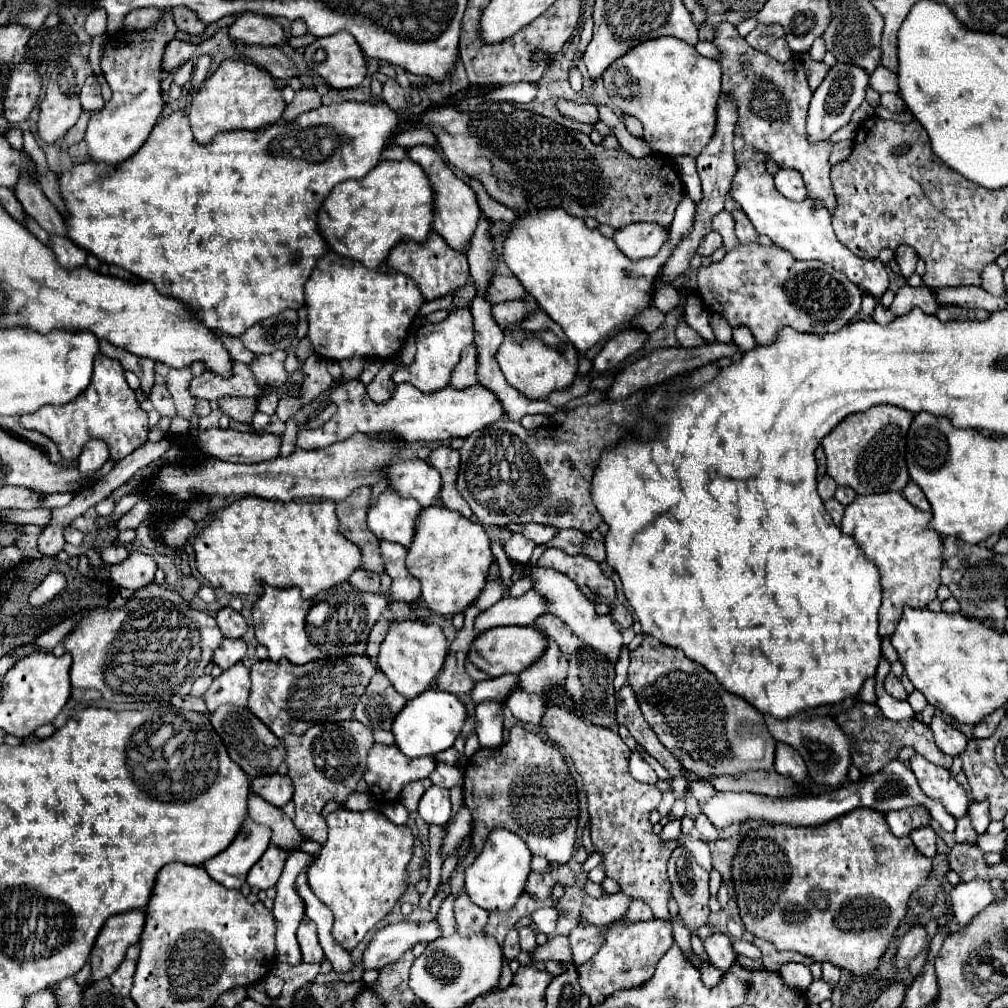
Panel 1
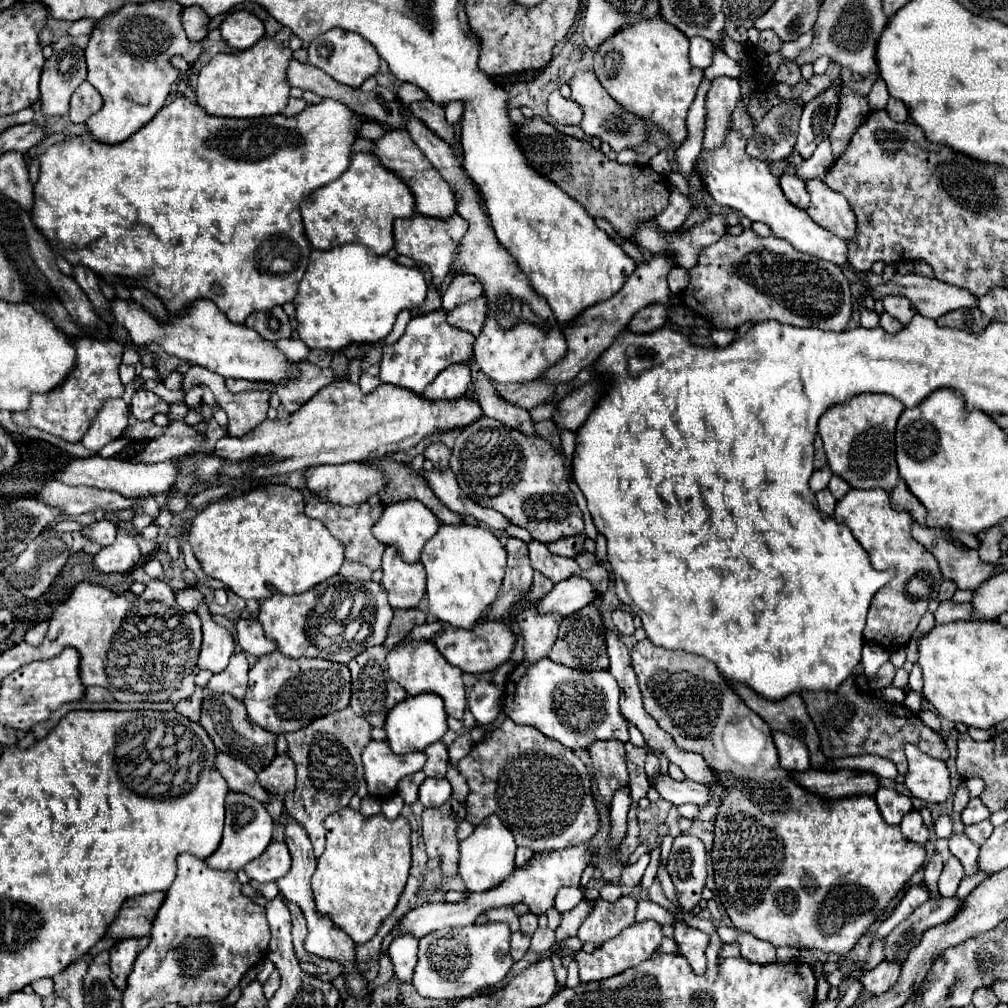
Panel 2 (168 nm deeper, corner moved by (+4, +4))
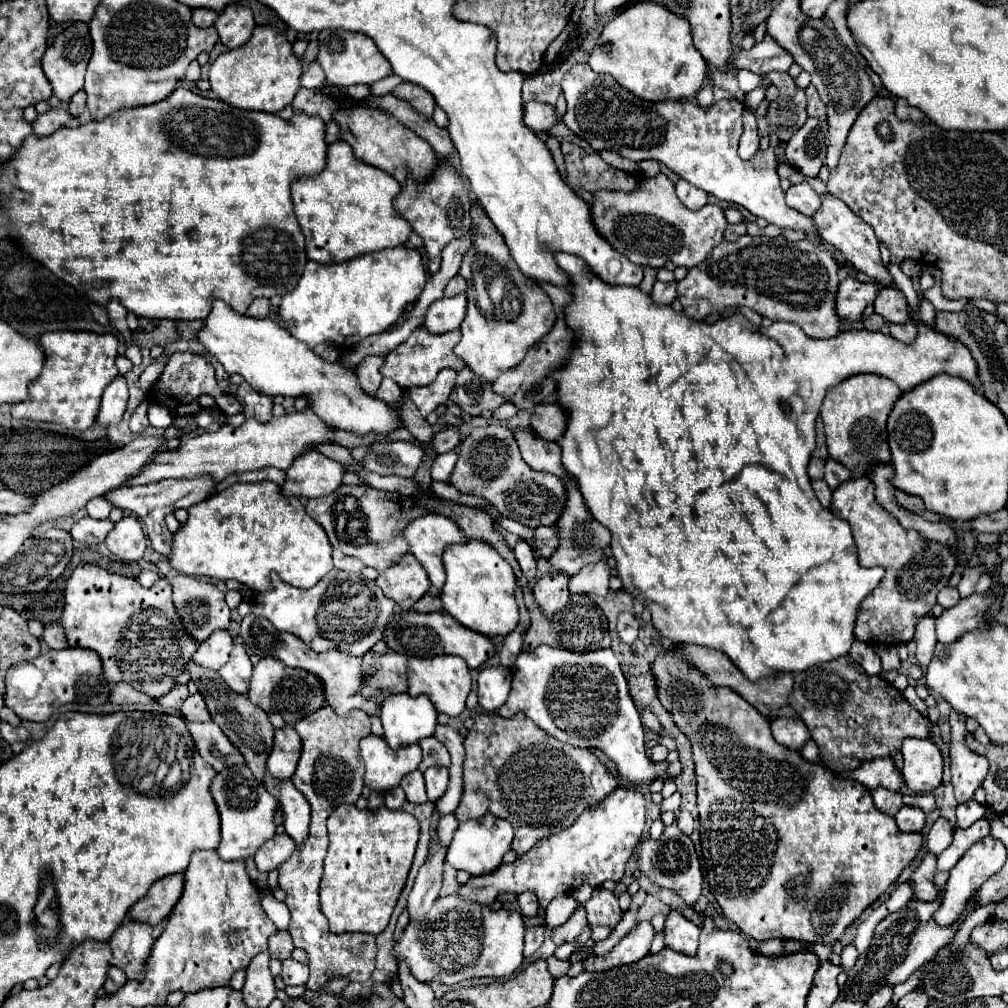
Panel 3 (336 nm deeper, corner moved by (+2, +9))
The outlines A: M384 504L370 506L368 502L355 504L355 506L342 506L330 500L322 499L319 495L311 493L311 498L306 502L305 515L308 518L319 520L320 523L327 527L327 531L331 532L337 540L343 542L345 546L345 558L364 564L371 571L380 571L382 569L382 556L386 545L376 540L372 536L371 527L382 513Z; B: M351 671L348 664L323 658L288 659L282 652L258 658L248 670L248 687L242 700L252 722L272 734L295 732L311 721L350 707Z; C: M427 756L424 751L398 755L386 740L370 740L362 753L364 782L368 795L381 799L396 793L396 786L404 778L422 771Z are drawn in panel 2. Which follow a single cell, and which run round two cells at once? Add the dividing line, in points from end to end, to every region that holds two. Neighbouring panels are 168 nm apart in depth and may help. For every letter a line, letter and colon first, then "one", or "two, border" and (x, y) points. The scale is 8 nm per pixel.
A: one
B: one
C: one

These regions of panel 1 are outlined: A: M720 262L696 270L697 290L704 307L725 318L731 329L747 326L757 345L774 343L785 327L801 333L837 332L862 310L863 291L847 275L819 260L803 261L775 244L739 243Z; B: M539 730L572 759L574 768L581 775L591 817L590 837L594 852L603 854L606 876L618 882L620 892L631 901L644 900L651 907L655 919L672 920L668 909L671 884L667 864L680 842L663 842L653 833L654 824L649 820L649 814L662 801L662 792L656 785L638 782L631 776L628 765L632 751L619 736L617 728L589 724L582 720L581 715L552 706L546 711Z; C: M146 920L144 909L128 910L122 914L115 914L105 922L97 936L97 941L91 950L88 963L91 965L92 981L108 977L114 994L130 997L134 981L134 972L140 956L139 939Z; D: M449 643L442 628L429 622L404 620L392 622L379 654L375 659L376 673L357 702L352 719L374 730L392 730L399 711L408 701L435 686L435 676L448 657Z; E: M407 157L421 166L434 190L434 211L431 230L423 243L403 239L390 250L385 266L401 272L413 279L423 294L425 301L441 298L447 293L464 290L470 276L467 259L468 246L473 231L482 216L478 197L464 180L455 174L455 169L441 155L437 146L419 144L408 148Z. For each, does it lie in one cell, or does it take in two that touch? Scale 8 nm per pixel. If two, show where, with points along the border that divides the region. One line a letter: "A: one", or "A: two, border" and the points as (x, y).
A: one
B: one
C: two, border (137, 943), (132, 944), (126, 950), (119, 965), (108, 977)
D: two, border (377, 665), (394, 688), (408, 700)
E: two, border (431, 229), (437, 232), (456, 250), (465, 250)

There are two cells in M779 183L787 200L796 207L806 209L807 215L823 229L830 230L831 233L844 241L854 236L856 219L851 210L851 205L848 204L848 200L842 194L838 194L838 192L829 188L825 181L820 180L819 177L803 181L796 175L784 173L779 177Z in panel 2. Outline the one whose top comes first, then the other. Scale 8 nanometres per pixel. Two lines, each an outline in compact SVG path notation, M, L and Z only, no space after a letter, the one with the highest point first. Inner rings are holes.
M784 173L779 177L781 191L794 206L801 209L808 208L810 197L807 189L805 189L804 181L799 179L796 175Z
M819 177L804 181L810 203L807 215L831 233L846 241L856 232L856 219L848 200L829 188Z

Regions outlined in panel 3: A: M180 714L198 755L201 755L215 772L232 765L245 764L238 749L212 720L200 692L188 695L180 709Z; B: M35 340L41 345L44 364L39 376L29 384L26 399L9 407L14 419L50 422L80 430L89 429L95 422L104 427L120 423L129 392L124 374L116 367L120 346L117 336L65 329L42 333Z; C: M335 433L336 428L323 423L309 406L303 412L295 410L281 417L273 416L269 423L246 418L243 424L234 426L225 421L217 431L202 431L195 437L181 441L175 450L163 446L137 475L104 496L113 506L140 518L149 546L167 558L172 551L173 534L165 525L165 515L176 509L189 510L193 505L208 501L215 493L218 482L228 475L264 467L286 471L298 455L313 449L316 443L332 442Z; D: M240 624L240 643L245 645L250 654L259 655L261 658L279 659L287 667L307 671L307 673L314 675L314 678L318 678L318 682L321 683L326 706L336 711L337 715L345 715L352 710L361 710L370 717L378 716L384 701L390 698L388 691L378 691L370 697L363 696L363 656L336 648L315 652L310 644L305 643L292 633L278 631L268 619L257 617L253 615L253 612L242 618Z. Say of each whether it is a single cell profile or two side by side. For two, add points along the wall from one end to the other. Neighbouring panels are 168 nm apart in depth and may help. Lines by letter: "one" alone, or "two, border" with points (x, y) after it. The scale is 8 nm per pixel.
A: two, border (184, 720), (198, 720), (211, 720)
B: two, border (120, 374), (104, 388), (100, 399), (100, 407), (97, 411), (97, 421)
C: two, border (217, 482), (207, 473), (201, 473), (191, 478), (163, 478), (146, 484), (123, 484)
D: one

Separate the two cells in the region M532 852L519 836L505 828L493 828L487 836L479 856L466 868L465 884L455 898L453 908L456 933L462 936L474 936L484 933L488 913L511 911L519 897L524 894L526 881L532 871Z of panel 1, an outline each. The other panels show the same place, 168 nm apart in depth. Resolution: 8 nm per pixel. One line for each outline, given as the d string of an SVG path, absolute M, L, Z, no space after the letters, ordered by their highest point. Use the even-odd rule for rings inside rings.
M493 828L479 856L466 868L464 886L468 899L488 913L511 911L519 897L524 894L527 878L532 871L531 858L532 852L519 836L505 828Z
M462 886L455 898L453 908L456 923L456 933L462 936L474 936L484 933L488 921L488 911L477 907L468 899L466 886Z

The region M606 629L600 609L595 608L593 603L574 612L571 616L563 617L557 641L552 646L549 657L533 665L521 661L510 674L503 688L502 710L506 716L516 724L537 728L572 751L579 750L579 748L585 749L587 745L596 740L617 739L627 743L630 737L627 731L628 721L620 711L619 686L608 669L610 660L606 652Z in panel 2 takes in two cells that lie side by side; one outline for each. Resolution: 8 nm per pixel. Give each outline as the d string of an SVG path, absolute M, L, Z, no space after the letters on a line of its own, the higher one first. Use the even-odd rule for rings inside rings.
M593 603L588 604L571 616L563 617L558 630L557 641L552 646L548 658L556 664L563 664L563 666L569 668L579 669L579 671L602 672L610 666L610 660L606 652L606 629L600 609L595 608Z
M548 657L533 665L521 661L503 691L502 710L510 720L537 728L572 751L585 749L596 740L629 741L628 721L620 711L619 686L609 669L583 672L556 664Z

